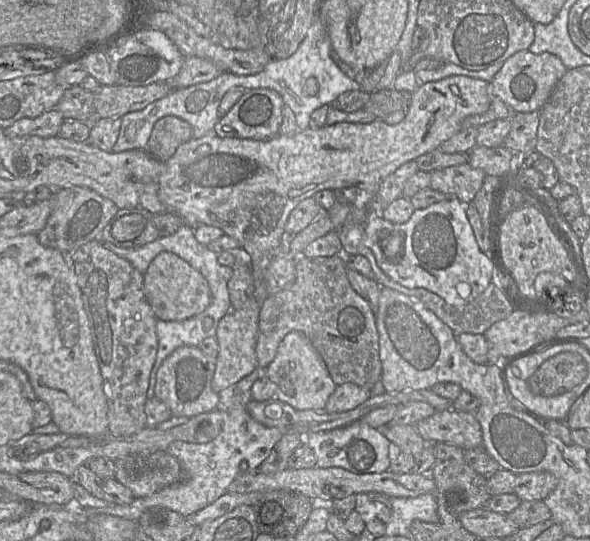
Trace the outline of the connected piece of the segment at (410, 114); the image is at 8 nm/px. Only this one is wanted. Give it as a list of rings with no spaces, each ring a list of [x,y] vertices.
[[[453,75],[443,78],[438,81],[427,82],[420,85],[413,93],[412,100],[407,110],[405,118],[397,124],[389,125],[382,119],[377,119],[371,123],[348,123],[339,122],[333,125],[324,125],[317,129],[307,128],[305,130],[298,130],[292,135],[278,134],[268,140],[254,140],[254,139],[241,139],[241,138],[222,138],[219,136],[206,135],[201,138],[191,138],[190,140],[182,143],[172,157],[164,162],[164,171],[161,174],[157,184],[159,187],[158,196],[161,202],[167,205],[181,218],[188,219],[198,224],[206,224],[220,228],[225,235],[235,238],[240,245],[240,253],[248,259],[251,274],[254,283],[254,296],[249,299],[240,309],[231,309],[218,323],[215,338],[219,346],[218,356],[215,362],[215,372],[211,381],[211,387],[219,393],[228,387],[231,387],[242,380],[244,377],[250,375],[257,365],[257,357],[255,352],[256,339],[258,332],[258,319],[260,313],[261,303],[267,298],[265,270],[273,259],[275,253],[283,244],[286,237],[285,224],[291,211],[304,199],[313,197],[318,191],[329,189],[334,190],[344,187],[356,187],[364,193],[365,196],[373,196],[377,192],[381,182],[398,169],[404,163],[415,160],[417,157],[430,152],[434,149],[440,148],[441,144],[450,139],[453,135],[462,129],[463,120],[472,115],[479,115],[486,112],[491,104],[492,99],[492,84],[484,80],[471,78],[462,75]]]

